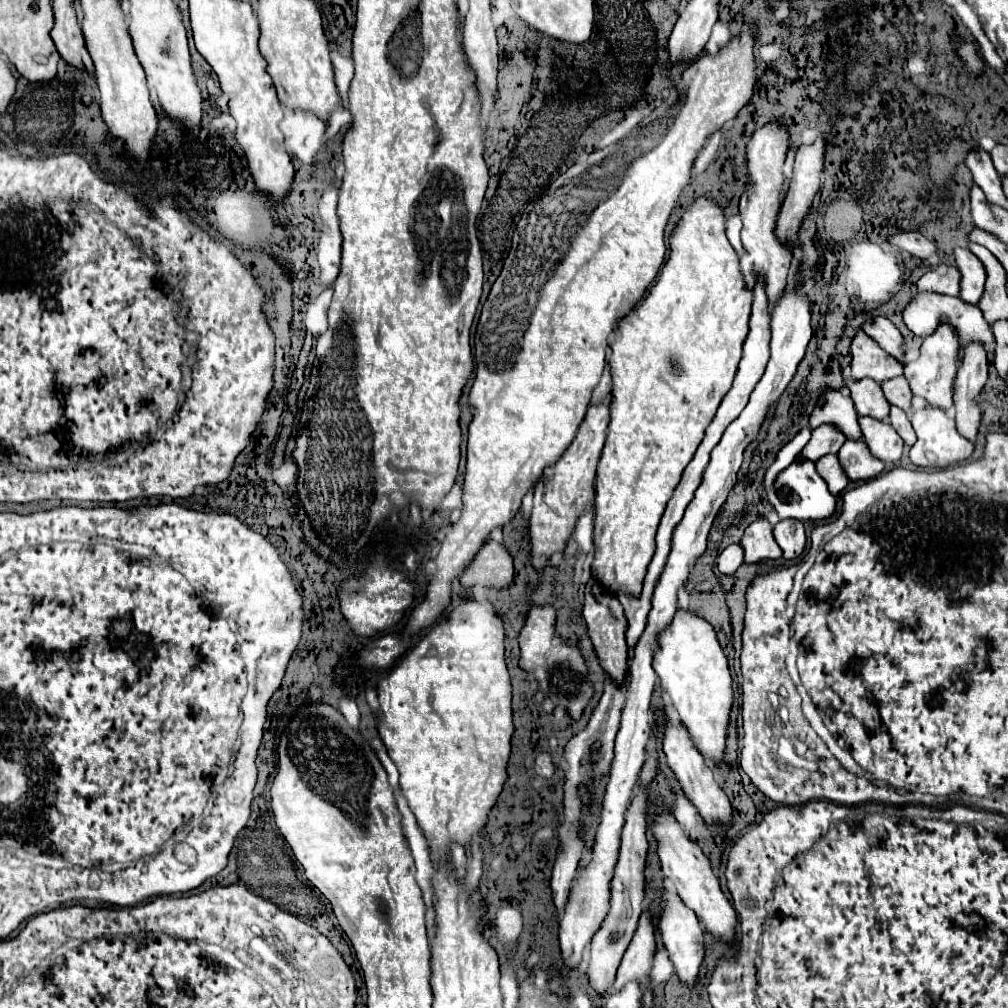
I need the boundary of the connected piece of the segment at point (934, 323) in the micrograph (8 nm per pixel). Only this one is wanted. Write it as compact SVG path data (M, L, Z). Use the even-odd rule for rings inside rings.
M917 292L909 304L903 310L903 320L907 324L907 328L917 334L917 336L927 336L929 332L933 332L939 324L949 322L951 326L955 326L959 338L961 338L961 346L969 344L971 340L983 342L985 346L993 340L993 332L989 328L989 324L985 324L985 318L981 316L981 310L973 304L965 304L961 298L953 298L953 296L941 296L935 292Z

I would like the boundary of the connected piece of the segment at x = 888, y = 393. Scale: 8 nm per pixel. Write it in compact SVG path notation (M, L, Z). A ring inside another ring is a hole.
M905 376L885 380L885 384L881 384L881 388L883 388L883 394L889 400L889 404L895 404L901 410L909 412L909 408L911 408L911 388L909 388Z

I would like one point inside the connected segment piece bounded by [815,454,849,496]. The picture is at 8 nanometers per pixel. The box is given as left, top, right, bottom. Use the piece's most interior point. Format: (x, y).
(829, 469)

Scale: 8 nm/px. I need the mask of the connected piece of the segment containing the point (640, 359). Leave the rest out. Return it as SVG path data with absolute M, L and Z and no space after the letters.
M697 198L687 210L685 216L679 220L673 236L671 236L671 254L669 260L663 264L659 278L651 286L649 294L643 298L643 302L633 308L617 326L617 336L611 344L611 420L607 428L607 440L601 452L601 460L597 464L597 478L595 478L595 526L593 526L593 562L591 562L591 578L601 584L603 592L609 592L613 596L619 596L621 592L629 598L641 596L645 572L649 566L649 560L653 556L653 544L655 544L655 532L661 520L661 512L665 510L665 504L669 502L669 496L673 488L677 486L677 480L681 480L681 472L685 470L685 464L693 458L693 452L697 450L697 444L701 442L701 436L705 436L705 428L709 426L709 420L713 420L713 412L717 412L717 404L721 404L725 392L729 390L729 384L733 384L733 376L737 372L737 364L741 360L741 348L745 342L745 336L749 334L749 316L751 316L751 300L753 294L745 290L743 274L739 270L737 254L733 252L727 236L725 236L725 218L721 208L711 198Z

